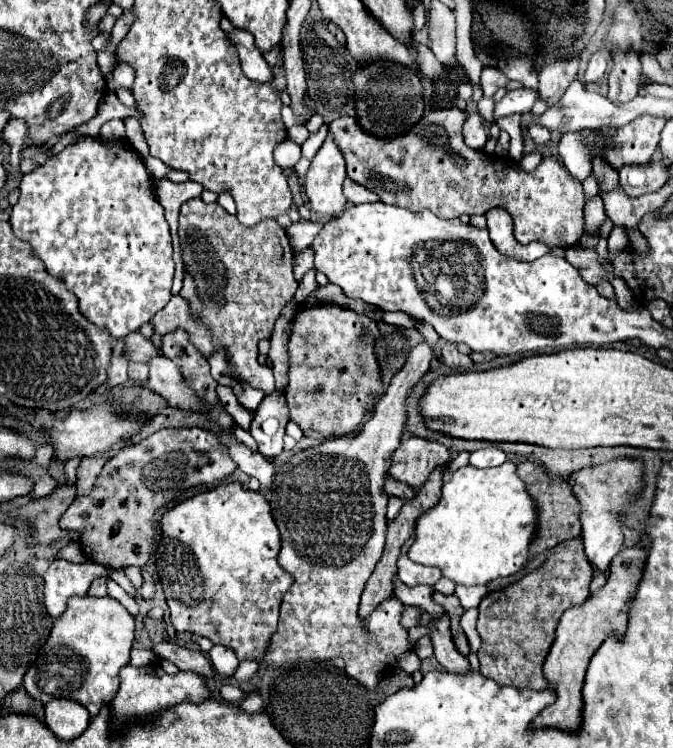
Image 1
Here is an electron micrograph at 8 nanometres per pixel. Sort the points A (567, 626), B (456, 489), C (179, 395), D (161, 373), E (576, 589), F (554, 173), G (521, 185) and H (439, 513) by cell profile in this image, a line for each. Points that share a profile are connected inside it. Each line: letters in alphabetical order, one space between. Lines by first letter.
A
B H
C D
E
F G

